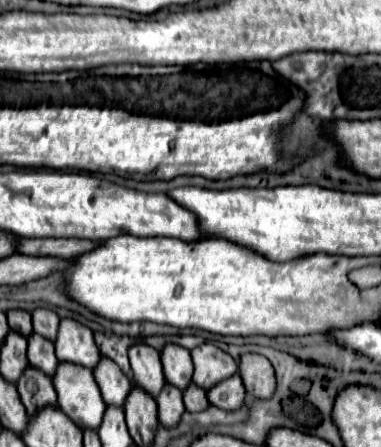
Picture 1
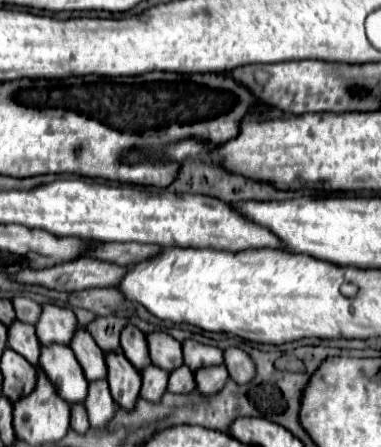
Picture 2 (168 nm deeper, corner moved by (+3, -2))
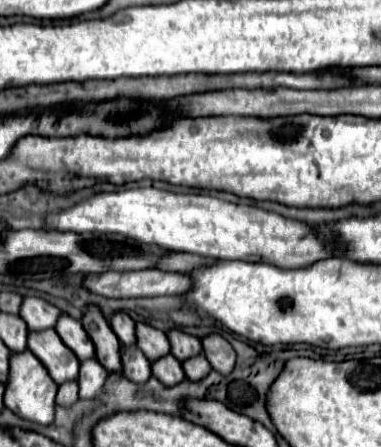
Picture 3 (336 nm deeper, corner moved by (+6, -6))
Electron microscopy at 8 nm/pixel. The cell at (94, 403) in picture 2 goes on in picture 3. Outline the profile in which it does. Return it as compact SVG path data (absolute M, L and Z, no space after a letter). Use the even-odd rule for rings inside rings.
M96 357L80 361L80 375L78 375L80 399L94 399L102 389L104 381L106 381L106 369L98 363Z

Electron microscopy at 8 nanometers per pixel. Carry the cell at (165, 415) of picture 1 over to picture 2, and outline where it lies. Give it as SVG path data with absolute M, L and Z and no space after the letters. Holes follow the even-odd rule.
M149 365L143 373L143 387L141 387L141 397L151 401L151 403L161 403L163 393L167 391L169 383L169 373L161 371L155 365Z

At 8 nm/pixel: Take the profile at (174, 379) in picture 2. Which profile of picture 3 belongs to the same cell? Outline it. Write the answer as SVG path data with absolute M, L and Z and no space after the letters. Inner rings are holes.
M164 355L156 361L152 361L152 375L160 379L164 385L174 385L184 379L184 371L178 359L174 355Z

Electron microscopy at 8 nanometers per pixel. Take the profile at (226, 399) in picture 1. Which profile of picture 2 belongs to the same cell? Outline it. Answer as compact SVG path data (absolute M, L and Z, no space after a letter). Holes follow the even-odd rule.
M205 367L201 371L195 371L195 381L197 381L199 393L215 395L229 381L229 373L225 367Z

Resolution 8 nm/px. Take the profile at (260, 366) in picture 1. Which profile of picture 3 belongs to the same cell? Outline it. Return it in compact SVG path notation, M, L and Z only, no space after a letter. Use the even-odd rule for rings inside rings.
M210 333L210 335L202 337L200 343L202 343L202 353L208 359L208 363L212 365L212 369L216 369L222 375L228 375L234 369L236 353L222 335Z

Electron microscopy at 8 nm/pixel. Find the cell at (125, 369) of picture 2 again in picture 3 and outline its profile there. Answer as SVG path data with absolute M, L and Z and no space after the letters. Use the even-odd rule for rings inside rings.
M86 305L84 313L82 313L82 325L84 325L86 333L90 335L90 339L94 341L98 361L106 367L106 371L120 373L120 369L122 369L122 363L118 359L120 341L114 335L114 331L112 331L110 323L106 321L106 317L102 315L100 307Z

